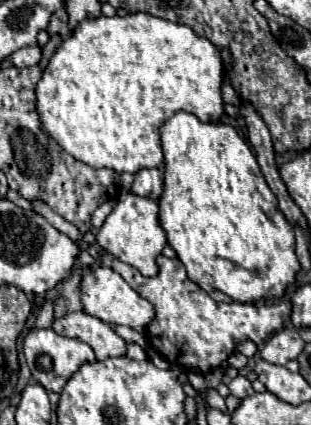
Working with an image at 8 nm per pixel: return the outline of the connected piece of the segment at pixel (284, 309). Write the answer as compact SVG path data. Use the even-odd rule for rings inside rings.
M101 252L99 264L115 270L137 294L155 306L155 318L145 328L145 338L171 366L179 366L185 372L213 372L217 366L229 360L229 356L237 350L237 344L251 340L261 346L273 332L285 326L289 316L289 302L215 302L205 290L187 278L185 268L177 258L171 260L157 256L159 274L153 278L141 276L141 272L137 272L133 266L117 260L109 252Z

